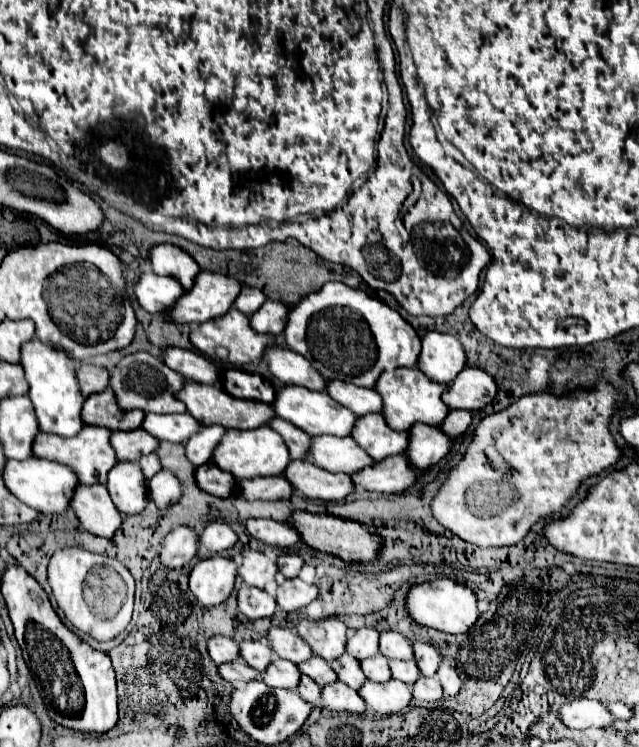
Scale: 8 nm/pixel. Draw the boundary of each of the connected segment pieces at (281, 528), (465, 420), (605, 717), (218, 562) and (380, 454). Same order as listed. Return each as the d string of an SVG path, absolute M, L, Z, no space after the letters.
M248 518L244 526L252 538L276 548L288 548L300 542L300 536L298 532L294 532L294 528L272 518Z
M450 410L446 422L442 422L440 428L442 428L448 436L458 438L458 436L462 436L462 434L466 432L466 428L472 424L472 418L474 418L472 410Z
M578 698L574 702L564 704L560 708L560 718L568 728L576 730L612 726L612 722L616 720L604 702L590 698Z
M224 556L200 560L190 572L190 590L206 606L222 604L234 588L236 564Z
M366 414L366 418L358 418L352 436L376 462L402 454L410 446L410 434L392 430L382 414Z

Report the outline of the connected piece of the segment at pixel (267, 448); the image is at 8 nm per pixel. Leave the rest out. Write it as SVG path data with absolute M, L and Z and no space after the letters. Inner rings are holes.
M260 426L258 430L228 430L228 434L218 444L218 450L214 450L214 462L222 470L232 472L234 478L244 480L256 476L282 474L290 464L290 454L288 446L284 444L278 432L274 432L270 426Z

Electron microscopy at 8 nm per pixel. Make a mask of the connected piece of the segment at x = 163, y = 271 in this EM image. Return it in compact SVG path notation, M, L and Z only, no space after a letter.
M160 244L150 250L150 262L156 274L176 278L186 290L194 286L194 278L200 274L200 266L174 244Z

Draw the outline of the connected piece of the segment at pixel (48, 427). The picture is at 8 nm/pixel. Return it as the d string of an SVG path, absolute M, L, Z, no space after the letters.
M30 340L22 346L22 360L20 364L24 366L26 380L30 384L30 400L34 402L36 414L38 414L38 424L42 426L42 432L58 434L58 436L74 436L84 428L82 420L82 404L84 396L78 386L76 378L76 368L72 366L72 360L66 352L56 350L50 344L44 344L40 340Z

